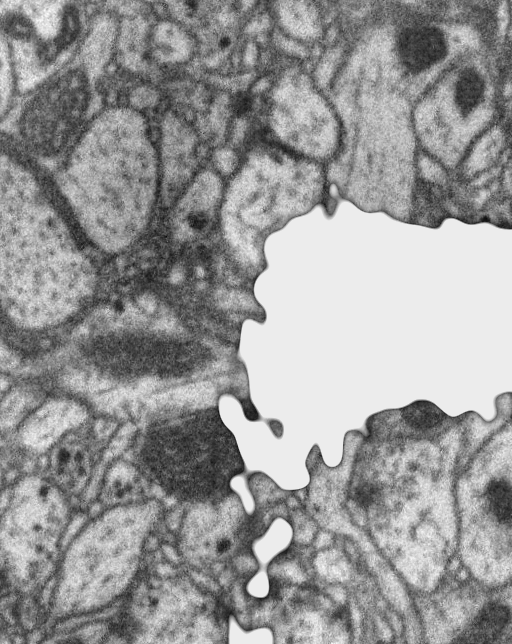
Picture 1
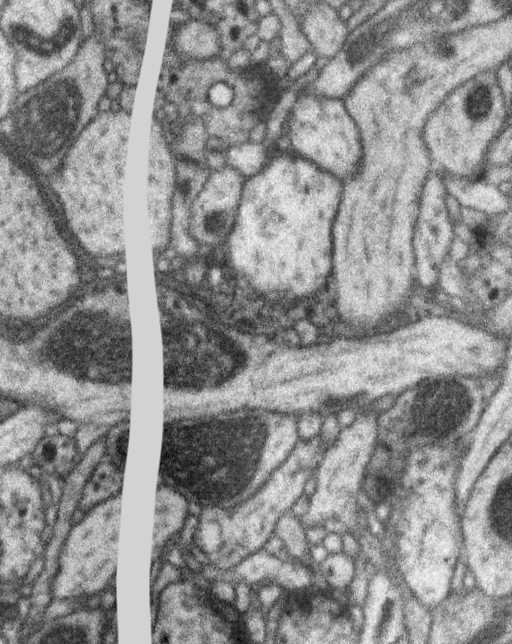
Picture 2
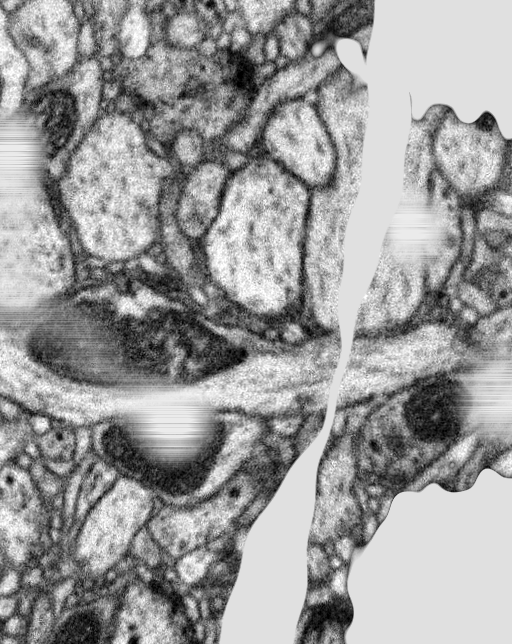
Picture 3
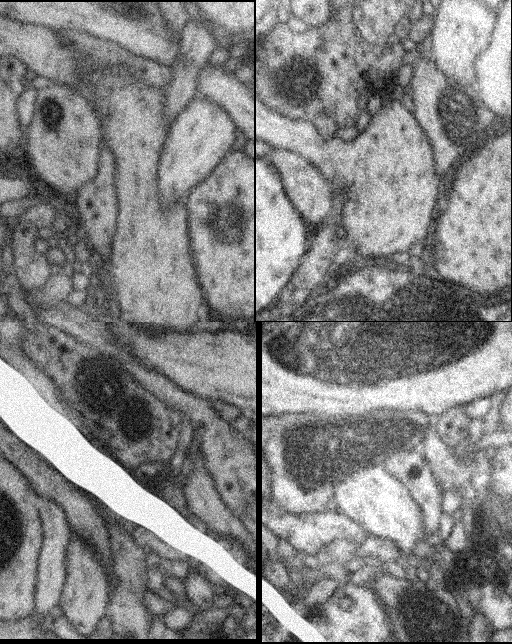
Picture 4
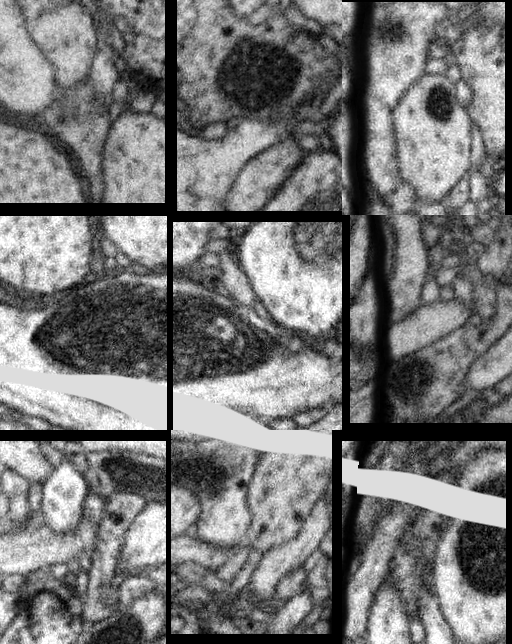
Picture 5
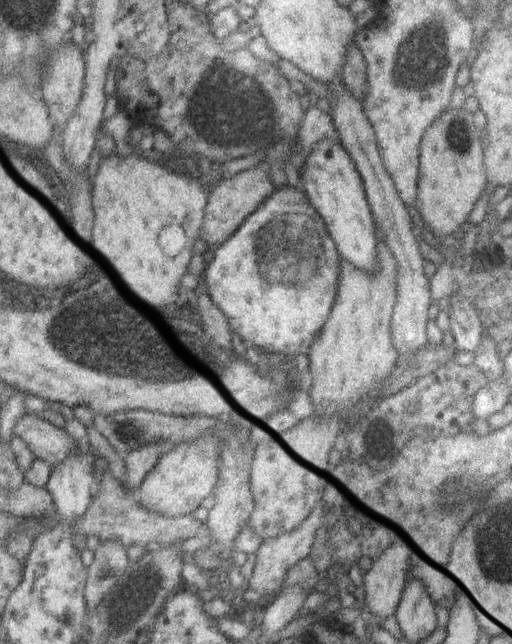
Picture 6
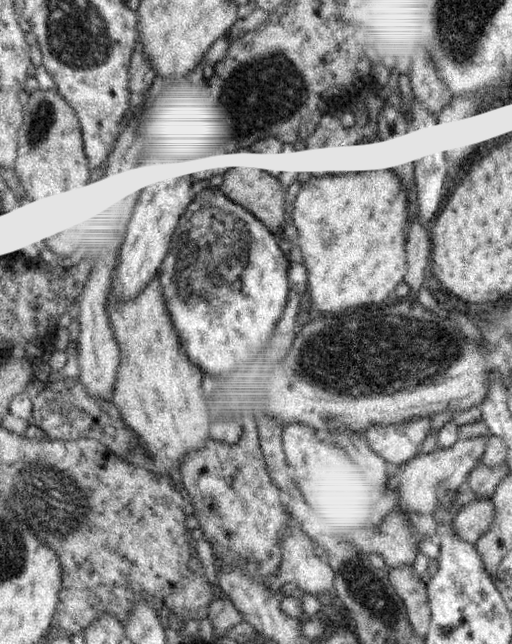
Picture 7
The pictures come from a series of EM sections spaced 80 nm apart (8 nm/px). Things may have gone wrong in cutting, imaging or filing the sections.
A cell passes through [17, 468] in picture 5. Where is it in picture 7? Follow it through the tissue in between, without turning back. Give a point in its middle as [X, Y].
[420, 481]

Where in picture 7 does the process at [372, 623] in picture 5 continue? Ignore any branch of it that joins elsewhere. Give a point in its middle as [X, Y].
[102, 640]

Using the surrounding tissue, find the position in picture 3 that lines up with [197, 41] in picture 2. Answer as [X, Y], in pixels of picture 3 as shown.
[171, 37]

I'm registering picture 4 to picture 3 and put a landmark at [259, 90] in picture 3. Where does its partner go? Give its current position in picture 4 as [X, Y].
[243, 80]

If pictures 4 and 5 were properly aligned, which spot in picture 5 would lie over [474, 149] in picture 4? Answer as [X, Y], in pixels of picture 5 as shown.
[50, 144]

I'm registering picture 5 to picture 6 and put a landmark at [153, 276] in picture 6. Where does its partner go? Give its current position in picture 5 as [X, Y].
[185, 251]

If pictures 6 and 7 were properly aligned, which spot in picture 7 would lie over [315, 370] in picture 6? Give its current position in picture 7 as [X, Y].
[195, 380]

